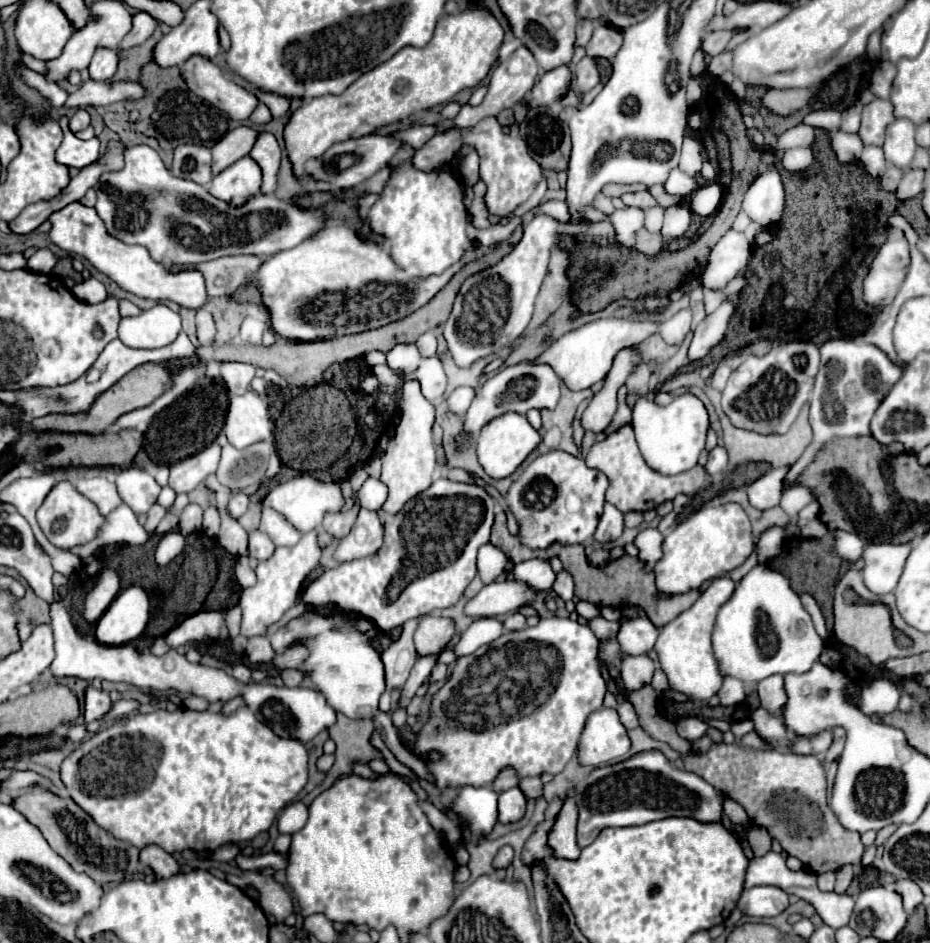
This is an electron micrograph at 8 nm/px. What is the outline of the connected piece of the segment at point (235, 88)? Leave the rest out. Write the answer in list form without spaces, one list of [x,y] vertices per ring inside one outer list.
[[[189,58],[189,62],[181,66],[181,74],[185,74],[189,90],[217,106],[233,120],[247,120],[259,104],[251,90],[245,90],[229,80],[221,68],[207,58]]]

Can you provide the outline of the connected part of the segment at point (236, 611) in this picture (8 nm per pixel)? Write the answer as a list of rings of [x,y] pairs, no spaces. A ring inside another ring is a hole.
[[[236,605],[229,609],[225,614],[225,624],[229,628],[229,637],[234,638],[239,635],[239,624],[241,624],[242,611],[239,605]]]

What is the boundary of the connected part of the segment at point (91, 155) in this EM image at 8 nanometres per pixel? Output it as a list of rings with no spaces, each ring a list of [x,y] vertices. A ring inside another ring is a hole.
[[[62,116],[59,120],[63,131],[63,141],[61,146],[57,148],[57,162],[67,164],[71,168],[81,168],[81,166],[87,166],[99,158],[99,154],[101,154],[99,140],[97,138],[91,138],[91,140],[77,138],[69,130],[69,120],[67,116]]]

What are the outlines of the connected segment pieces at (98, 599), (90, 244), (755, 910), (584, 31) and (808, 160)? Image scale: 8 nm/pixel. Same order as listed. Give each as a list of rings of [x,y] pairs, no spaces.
[[[101,568],[97,574],[95,588],[87,594],[85,598],[85,620],[87,622],[97,622],[103,612],[109,608],[109,604],[115,600],[115,596],[121,590],[121,576],[113,568]]]
[[[71,202],[65,208],[53,212],[49,216],[51,230],[49,240],[57,244],[61,250],[75,252],[83,258],[87,258],[99,272],[107,274],[117,286],[123,290],[139,296],[139,298],[153,298],[153,300],[173,300],[185,308],[201,308],[207,300],[205,282],[201,278],[201,272],[181,272],[171,274],[163,264],[153,262],[149,258],[149,252],[143,246],[129,246],[121,240],[107,234],[103,220],[97,216],[95,208],[83,206],[81,202]]]
[[[755,886],[741,894],[737,908],[747,916],[779,916],[789,906],[789,896],[775,886]]]
[[[581,18],[577,22],[577,46],[585,46],[591,38],[591,32],[593,32],[593,22]]]
[[[793,148],[793,150],[785,150],[781,162],[783,162],[785,170],[789,170],[789,172],[809,170],[809,166],[813,166],[813,148]]]

